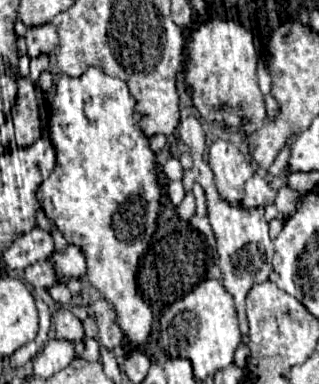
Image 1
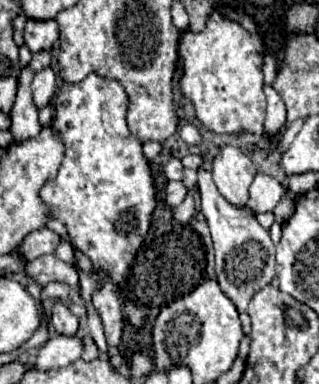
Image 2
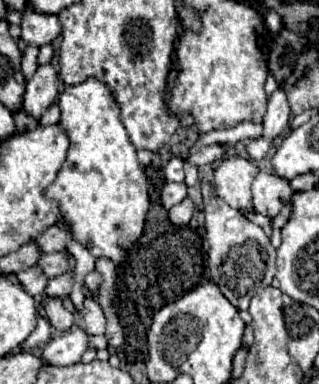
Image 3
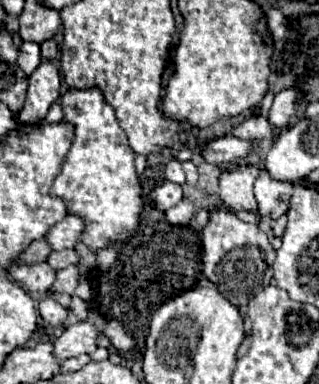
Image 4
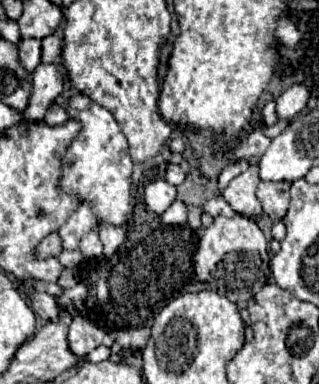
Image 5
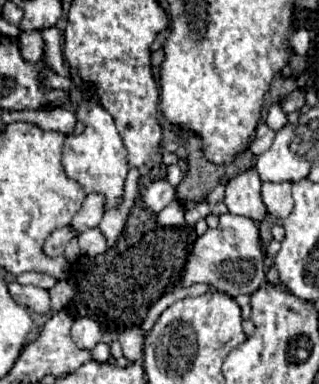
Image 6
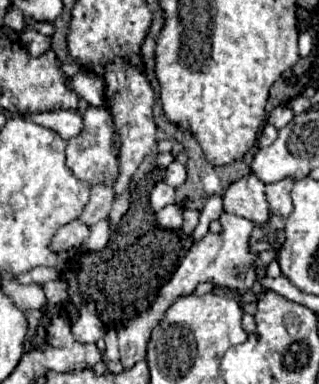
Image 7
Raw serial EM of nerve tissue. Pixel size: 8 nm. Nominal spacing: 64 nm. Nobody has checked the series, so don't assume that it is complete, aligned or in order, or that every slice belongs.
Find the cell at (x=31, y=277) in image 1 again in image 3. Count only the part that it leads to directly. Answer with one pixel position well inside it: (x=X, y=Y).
(x=53, y=264)

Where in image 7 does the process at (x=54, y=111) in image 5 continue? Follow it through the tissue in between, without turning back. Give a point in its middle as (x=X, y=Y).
(x=69, y=124)

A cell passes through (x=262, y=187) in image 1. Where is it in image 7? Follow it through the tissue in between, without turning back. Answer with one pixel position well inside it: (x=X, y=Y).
(x=279, y=195)

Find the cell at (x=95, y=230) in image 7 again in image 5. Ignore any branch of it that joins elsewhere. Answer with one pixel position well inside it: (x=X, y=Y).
(x=92, y=247)

